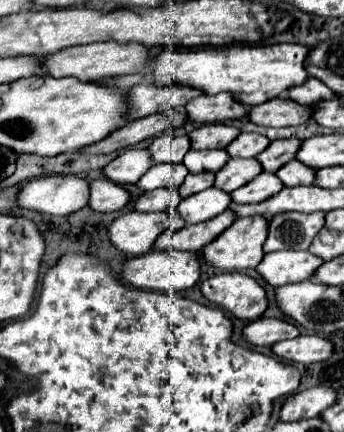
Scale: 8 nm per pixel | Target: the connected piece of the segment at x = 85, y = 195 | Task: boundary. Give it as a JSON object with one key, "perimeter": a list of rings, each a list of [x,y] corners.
{"perimeter":[[[52,174],[26,182],[18,194],[22,208],[50,216],[64,216],[84,208],[90,200],[90,182],[78,176]]]}

